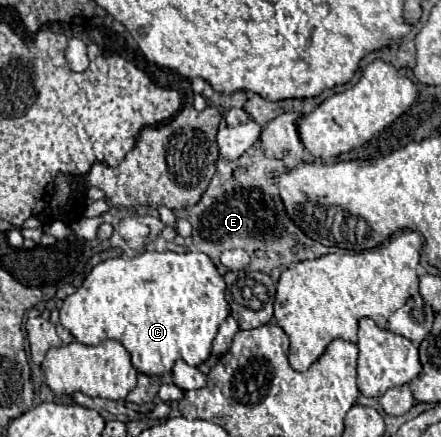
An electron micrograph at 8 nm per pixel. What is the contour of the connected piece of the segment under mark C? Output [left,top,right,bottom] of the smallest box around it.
[60,252,230,376]

